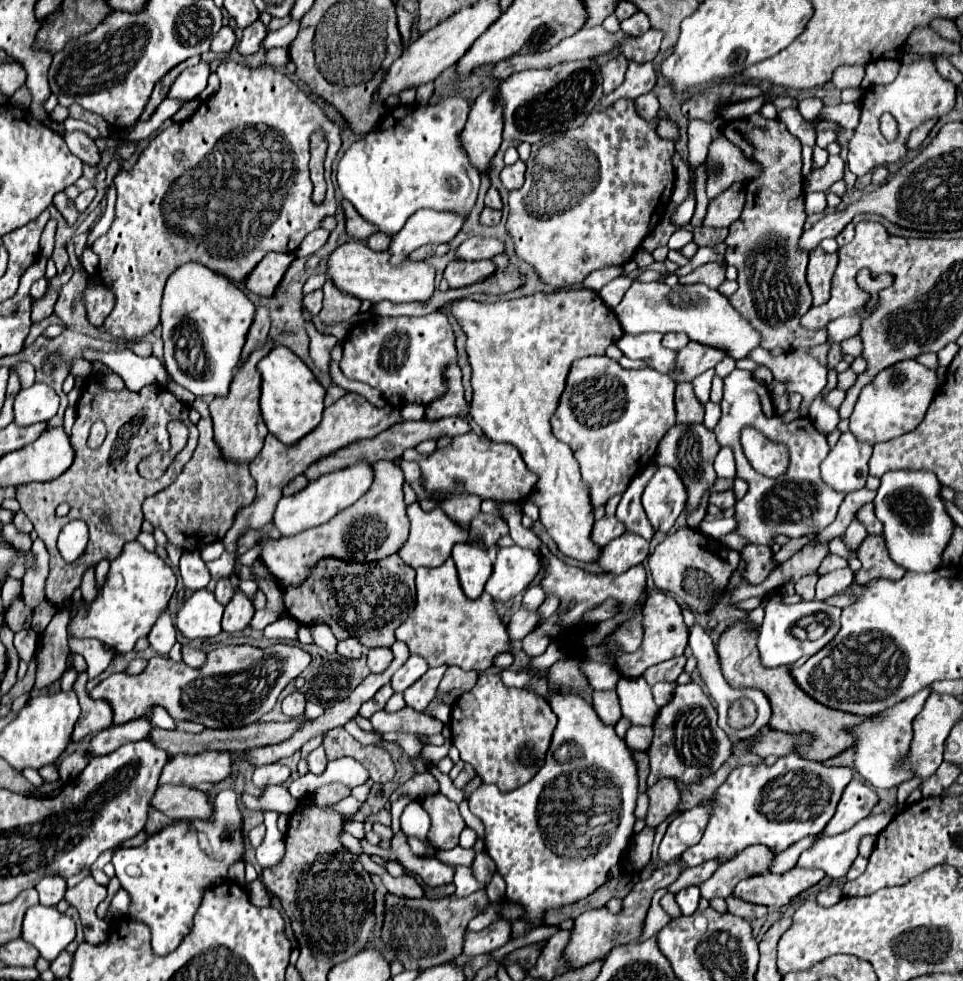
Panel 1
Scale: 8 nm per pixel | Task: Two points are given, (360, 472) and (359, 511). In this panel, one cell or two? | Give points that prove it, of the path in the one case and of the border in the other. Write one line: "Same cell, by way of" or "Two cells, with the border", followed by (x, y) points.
Two cells, with the border (308, 530), (308, 528), (315, 528), (329, 522), (338, 512), (349, 508), (366, 494), (370, 489), (371, 483), (374, 481), (373, 465)

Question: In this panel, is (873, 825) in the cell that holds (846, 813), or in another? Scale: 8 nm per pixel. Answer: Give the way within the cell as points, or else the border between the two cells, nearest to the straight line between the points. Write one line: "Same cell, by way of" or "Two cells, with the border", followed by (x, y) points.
Two cells, with the border (817, 839), (836, 836), (836, 834), (846, 832), (846, 830), (855, 826), (860, 820), (874, 814)

